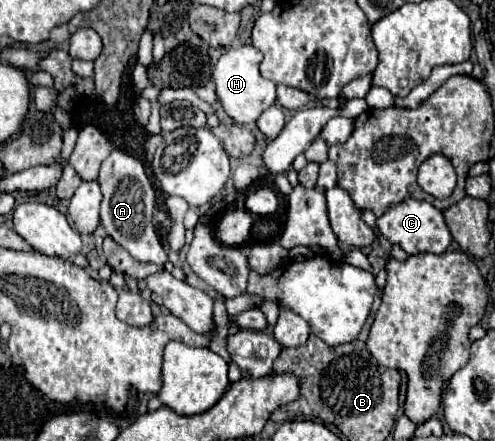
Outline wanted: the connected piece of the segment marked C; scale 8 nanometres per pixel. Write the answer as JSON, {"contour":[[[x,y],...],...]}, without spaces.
{"contour":[[[408,198],[404,202],[400,202],[400,204],[388,206],[384,210],[384,214],[376,218],[376,226],[378,226],[382,236],[386,236],[392,244],[398,244],[406,254],[420,254],[420,252],[442,254],[452,242],[452,236],[448,232],[448,226],[444,224],[442,212],[436,210],[426,200]]]}

